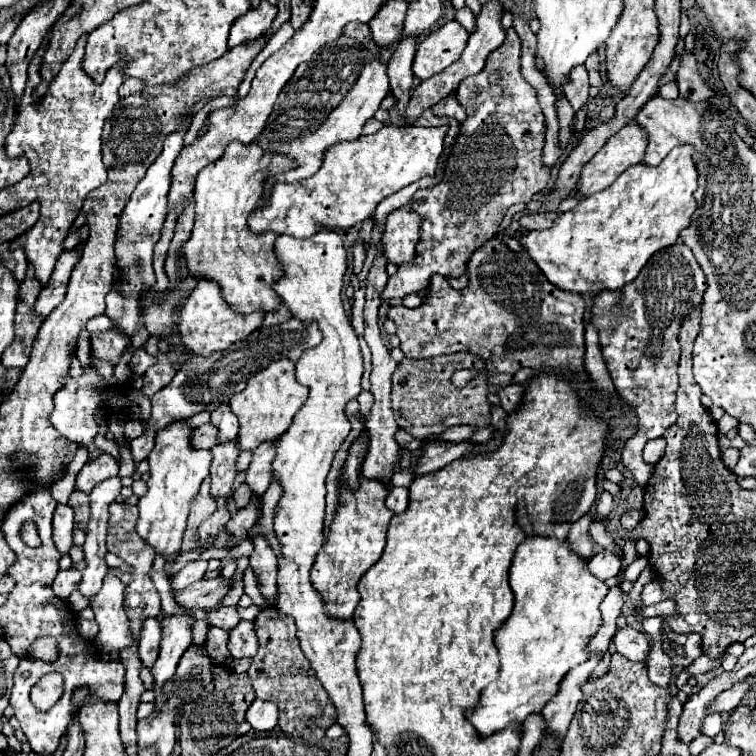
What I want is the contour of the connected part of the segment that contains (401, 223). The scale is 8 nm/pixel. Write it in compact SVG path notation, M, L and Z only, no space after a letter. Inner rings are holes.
M397 208L387 216L383 232L383 252L389 262L403 264L415 258L415 244L421 234L421 218L413 210Z

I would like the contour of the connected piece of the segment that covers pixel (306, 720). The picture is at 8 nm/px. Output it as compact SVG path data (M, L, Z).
M269 608L259 612L259 616L255 618L255 634L259 640L259 652L251 660L251 666L247 670L255 688L255 696L259 700L271 700L279 706L279 728L287 736L301 738L307 744L317 744L325 736L327 728L337 722L337 714L333 702L329 700L329 694L315 678L315 672L311 670L305 654L299 648L295 622L291 620L291 616Z

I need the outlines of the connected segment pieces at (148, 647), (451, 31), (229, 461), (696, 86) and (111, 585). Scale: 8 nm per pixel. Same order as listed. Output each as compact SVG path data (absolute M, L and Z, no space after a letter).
M147 618L143 624L143 634L141 634L141 652L139 658L143 660L143 666L149 670L153 668L157 656L159 656L159 640L161 640L161 626L159 620Z
M451 20L439 30L431 32L417 48L413 60L413 72L419 80L427 80L433 74L439 74L449 64L453 64L467 46L469 32L457 22Z
M237 440L227 442L227 446L215 446L213 450L213 464L211 464L211 498L225 498L229 503L231 517L237 512L234 500L230 500L231 484L233 484L237 471L235 460L239 456Z
M683 52L681 54L681 66L677 72L677 86L679 86L679 96L693 100L693 102L701 102L707 100L711 96L711 90L707 88L707 84L703 82L703 78L697 72L697 62L693 58L691 52Z
M107 572L101 590L91 598L91 608L99 624L95 648L101 654L119 652L131 644L131 630L123 606L123 596L125 584L113 572Z

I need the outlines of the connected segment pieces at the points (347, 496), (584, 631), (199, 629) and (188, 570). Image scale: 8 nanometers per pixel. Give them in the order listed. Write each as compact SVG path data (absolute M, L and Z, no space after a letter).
M343 468L339 476L339 504L335 518L329 526L325 544L315 556L315 566L311 568L311 582L325 600L327 612L335 618L347 620L353 616L353 610L359 602L357 582L359 578L381 558L385 548L385 534L391 520L391 510L385 506L385 498L391 486L363 478L359 472L359 488L351 490L345 482Z
M527 536L517 548L509 586L515 596L511 616L495 630L495 646L501 658L499 680L481 694L479 704L467 712L481 738L509 724L523 724L529 714L541 714L543 706L559 692L565 674L587 662L587 646L601 626L599 604L609 592L605 582L591 576L587 562L571 552L567 542L543 536Z
M195 620L192 626L193 644L204 644L209 625L203 620Z
M207 560L189 562L179 574L175 574L175 576L171 578L171 586L173 586L173 590L181 590L183 586L189 586L191 582L201 580L205 572L207 572Z

